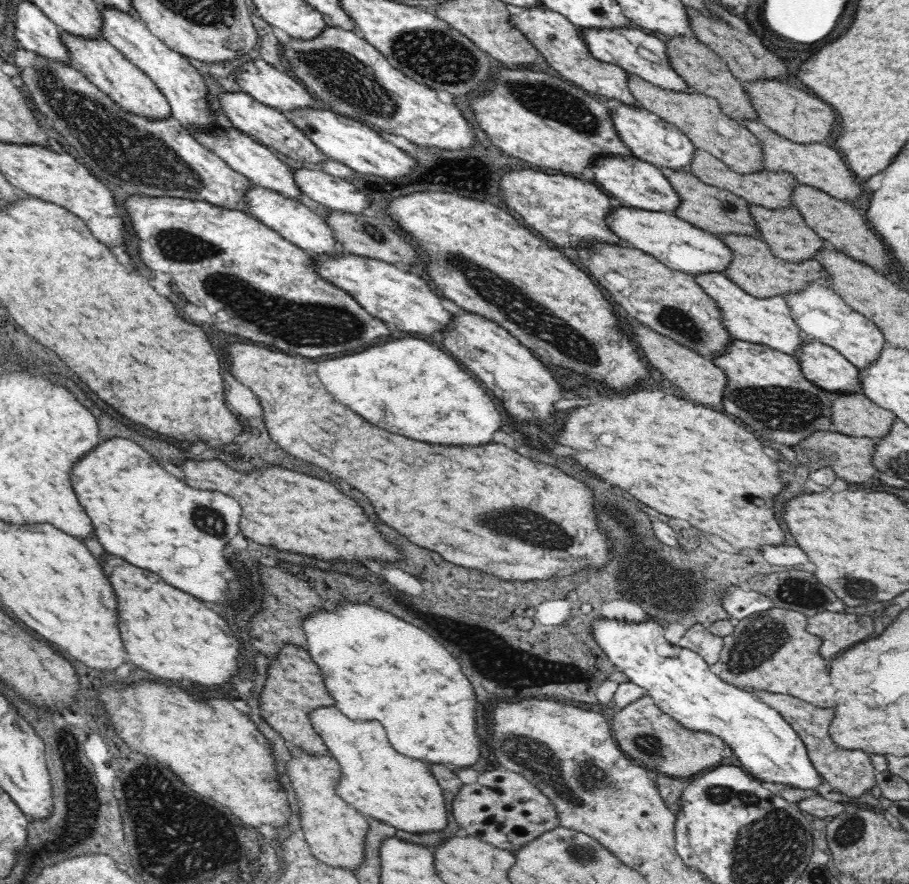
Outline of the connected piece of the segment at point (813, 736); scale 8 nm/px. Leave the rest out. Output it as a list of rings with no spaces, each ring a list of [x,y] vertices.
[[[754,690],[752,694],[776,710],[784,721],[800,735],[813,767],[835,791],[843,792],[849,797],[859,797],[876,786],[875,774],[877,771],[872,766],[870,755],[860,750],[845,750],[836,746],[834,740],[830,738],[829,727],[834,718],[834,712],[830,708],[817,708],[794,696],[773,694],[764,690]]]

